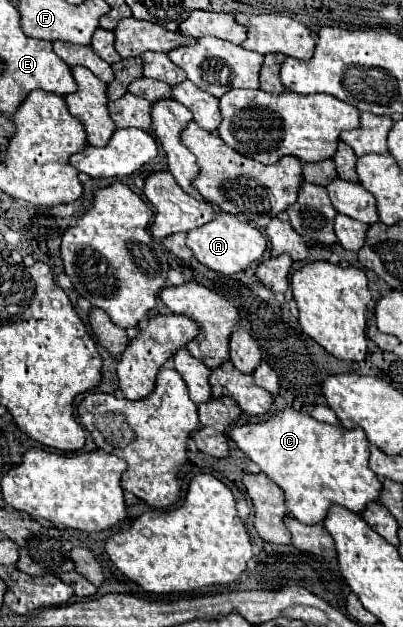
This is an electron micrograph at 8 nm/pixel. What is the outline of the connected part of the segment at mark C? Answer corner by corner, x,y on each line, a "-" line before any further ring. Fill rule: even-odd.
288,407
288,409
278,411
266,421
232,427
228,437
238,445
240,451
248,455
248,459
252,459
262,469
262,473
266,473
284,491
286,509
300,523
306,523
306,525
322,523
332,503
348,507
354,513
360,513
362,507
366,507
366,503
378,501
380,479
368,467
368,455
370,455
368,439
360,427
346,429
342,425
322,423
310,415
304,415

